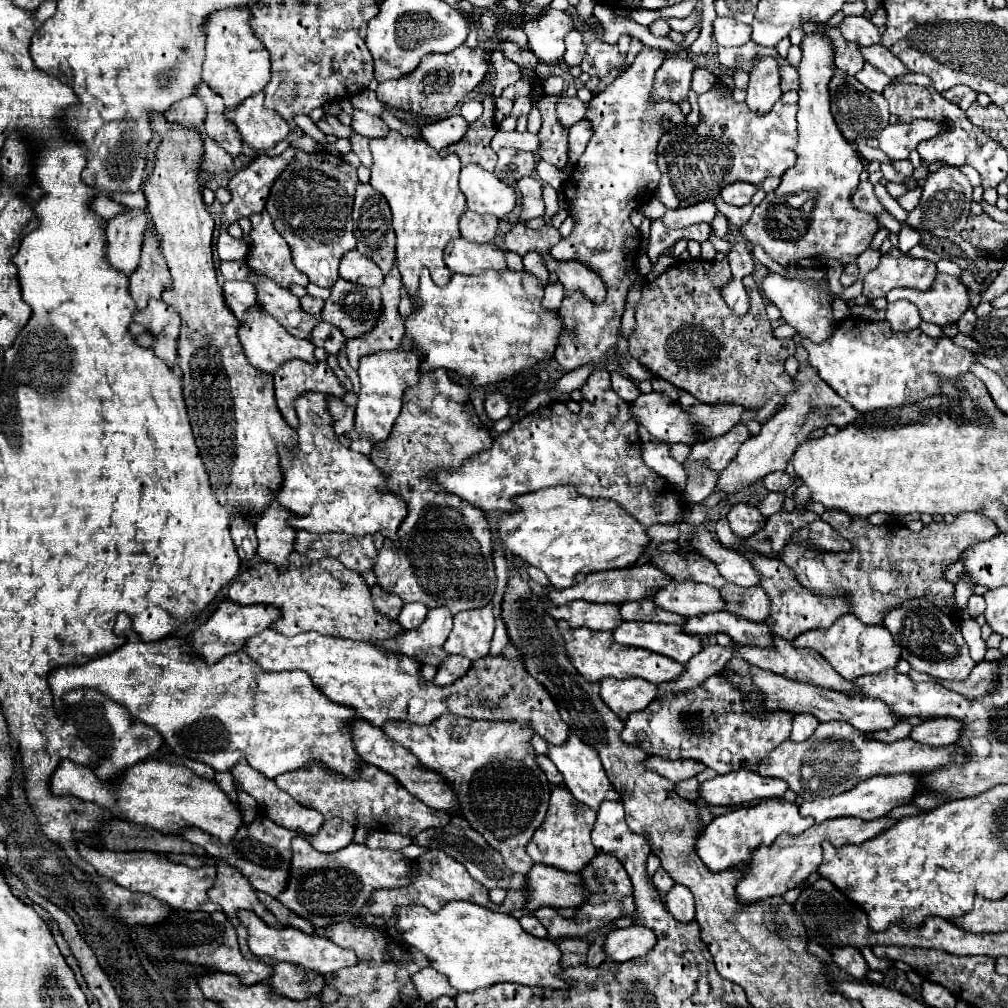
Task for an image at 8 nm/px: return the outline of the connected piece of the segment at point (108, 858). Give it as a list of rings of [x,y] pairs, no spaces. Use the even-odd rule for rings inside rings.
[[[78,843],[78,853],[86,863],[90,863],[96,869],[100,877],[110,879],[134,893],[152,895],[170,905],[172,909],[206,911],[206,913],[220,909],[206,895],[206,891],[214,883],[214,867],[206,865],[202,869],[190,869],[180,863],[170,863],[166,857],[156,855],[152,851],[110,851],[110,849],[94,849],[84,843]]]

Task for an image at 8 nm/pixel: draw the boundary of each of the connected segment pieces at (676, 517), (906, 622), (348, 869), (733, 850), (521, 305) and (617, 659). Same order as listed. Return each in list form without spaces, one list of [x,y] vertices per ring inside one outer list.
[[[604,367],[596,369],[588,377],[582,395],[582,411],[578,415],[574,415],[564,401],[554,401],[552,405],[536,409],[536,413],[524,415],[518,423],[512,425],[510,431],[498,435],[492,449],[480,451],[476,457],[466,459],[460,467],[436,467],[428,477],[448,493],[458,495],[460,499],[482,511],[512,511],[516,509],[512,503],[514,495],[532,493],[554,485],[572,485],[580,487],[580,495],[584,497],[602,497],[616,501],[644,527],[652,527],[656,523],[680,523],[684,509],[676,499],[676,489],[668,485],[666,479],[660,479],[654,471],[648,471],[648,467],[644,467],[636,431],[638,423],[636,419],[632,419],[632,415],[628,415],[628,403],[612,391],[610,373]]]
[[[908,599],[902,607],[892,607],[884,615],[884,627],[902,647],[902,659],[906,659],[916,671],[942,679],[964,679],[976,665],[968,653],[958,623],[928,599]]]
[[[294,837],[292,853],[286,889],[276,899],[296,915],[310,921],[316,929],[356,919],[356,911],[364,907],[372,891],[382,887],[404,887],[408,877],[414,873],[412,861],[402,857],[398,851],[368,849],[358,843],[350,843],[336,853],[320,853],[302,837]]]
[[[764,799],[760,805],[740,807],[736,811],[728,811],[716,817],[710,825],[700,831],[696,839],[696,851],[710,871],[724,871],[734,867],[736,863],[744,863],[744,859],[748,859],[748,855],[752,855],[756,847],[770,847],[780,833],[802,833],[808,827],[812,827],[812,819],[800,817],[796,803]]]
[[[422,269],[414,313],[404,319],[406,335],[412,339],[412,349],[424,355],[426,369],[444,367],[468,377],[478,387],[496,385],[522,369],[530,369],[536,363],[546,363],[554,355],[558,335],[562,331],[562,321],[556,311],[548,311],[540,305],[542,295],[542,285],[526,271],[504,269],[482,271],[478,275],[454,273],[452,279],[440,287],[432,281],[428,269]]]
[[[558,621],[558,629],[564,639],[564,649],[570,663],[586,681],[600,681],[604,677],[614,677],[614,679],[640,677],[658,685],[658,683],[676,679],[676,675],[680,675],[682,671],[682,665],[676,663],[674,659],[656,655],[652,651],[636,651],[634,647],[620,647],[618,643],[612,643],[612,633],[608,631],[592,631],[588,627],[572,629],[564,621]]]

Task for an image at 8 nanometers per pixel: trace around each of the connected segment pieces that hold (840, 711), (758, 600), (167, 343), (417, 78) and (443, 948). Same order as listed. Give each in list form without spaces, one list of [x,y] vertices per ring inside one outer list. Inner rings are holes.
[[[734,655],[728,663],[726,663],[726,675],[738,675],[738,677],[748,677],[752,681],[752,685],[756,685],[760,701],[764,707],[772,709],[772,711],[790,711],[790,713],[812,713],[818,721],[846,721],[852,727],[856,727],[858,731],[880,731],[880,729],[890,729],[896,725],[896,715],[892,715],[892,711],[888,711],[888,707],[884,707],[884,703],[880,703],[880,699],[872,699],[872,697],[848,697],[844,693],[832,691],[832,689],[824,689],[818,685],[810,685],[810,683],[800,683],[794,679],[786,679],[784,675],[776,675],[772,671],[764,671],[756,665],[750,665],[746,659],[740,659],[738,655]]]
[[[728,583],[720,589],[720,595],[730,613],[748,621],[764,623],[770,614],[770,601],[762,587],[736,587]]]
[[[148,299],[148,307],[138,311],[134,315],[136,323],[142,323],[158,337],[158,341],[152,345],[156,355],[164,359],[170,367],[176,363],[176,341],[178,341],[178,329],[180,329],[180,315],[174,307],[164,303],[162,299]]]
[[[460,45],[450,53],[430,53],[420,61],[420,65],[414,71],[398,79],[382,81],[376,89],[376,95],[390,107],[398,107],[438,119],[450,115],[452,109],[484,79],[486,71],[488,65],[484,59],[484,49],[482,47],[470,49],[466,45]]]
[[[450,901],[438,913],[422,905],[404,905],[398,909],[398,933],[408,945],[422,951],[430,967],[446,975],[458,993],[472,993],[504,981],[552,989],[566,987],[556,977],[562,969],[556,943],[528,935],[512,915],[494,913],[464,901]]]

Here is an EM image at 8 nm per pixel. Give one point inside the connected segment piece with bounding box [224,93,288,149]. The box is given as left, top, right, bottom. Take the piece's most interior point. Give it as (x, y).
(261, 128)

